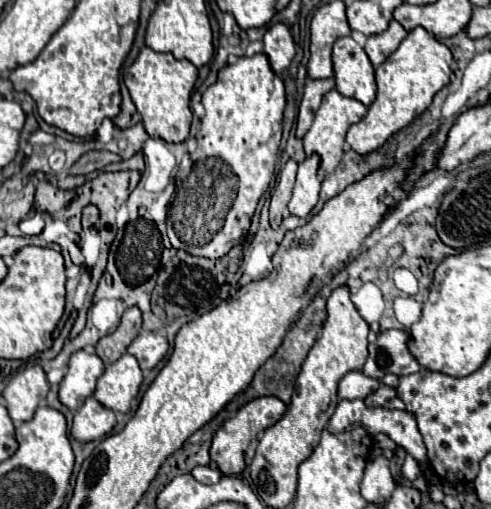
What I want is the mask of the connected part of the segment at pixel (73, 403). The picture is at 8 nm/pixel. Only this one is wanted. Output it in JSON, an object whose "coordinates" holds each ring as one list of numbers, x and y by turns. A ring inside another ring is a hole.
{"coordinates":[[85,350,75,352,69,360,69,370,59,384,59,400,71,410,81,408,85,398,95,392,97,378,103,370,105,364,97,354,89,354]]}

